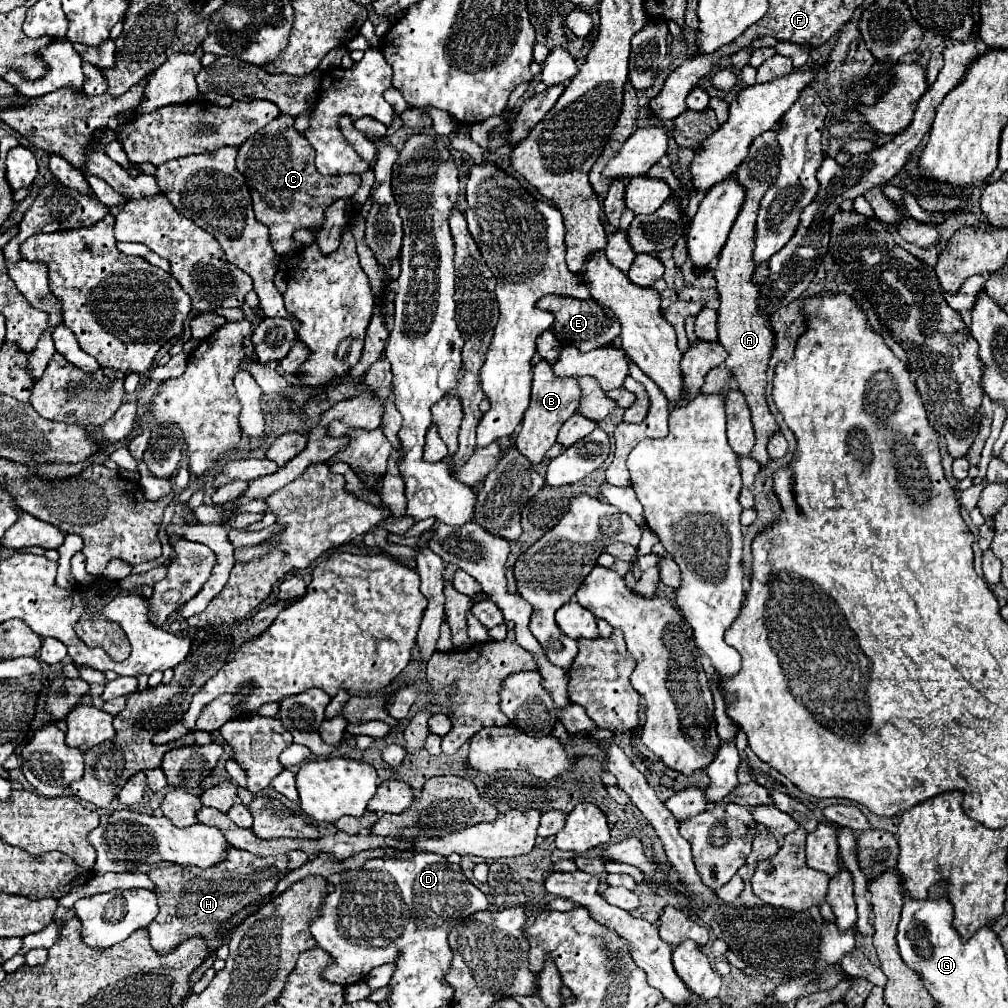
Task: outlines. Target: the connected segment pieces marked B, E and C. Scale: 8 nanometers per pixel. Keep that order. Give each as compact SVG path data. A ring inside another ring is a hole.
M545 359L533 367L533 389L531 389L531 405L525 411L523 427L517 433L515 447L535 465L545 459L547 449L555 443L561 425L575 415L579 409L579 383L577 379L559 379L553 373L553 365Z
M545 295L539 299L541 309L549 309L555 315L555 323L553 323L553 333L557 335L557 339L563 345L573 345L579 351L591 351L595 347L605 347L611 345L619 333L621 333L621 325L615 319L613 311L607 311L607 307L603 307L603 303L595 301L595 299L575 299L575 297L559 297L559 295Z
M279 115L239 147L237 169L243 173L251 191L255 217L269 227L271 245L281 257L297 249L293 239L297 229L319 229L325 219L325 209L337 199L351 199L361 185L359 175L323 177L315 169L313 159L315 149L303 135L297 133L289 115Z

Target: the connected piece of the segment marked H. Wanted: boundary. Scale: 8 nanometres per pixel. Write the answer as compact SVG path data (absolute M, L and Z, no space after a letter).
M229 847L227 859L209 869L199 867L179 867L163 865L153 867L149 879L157 885L155 893L159 899L159 915L147 927L151 945L159 953L169 953L181 941L193 935L203 935L211 939L217 925L233 917L239 909L257 903L263 895L273 893L279 879L287 875L287 855L275 857L255 857L243 849Z

